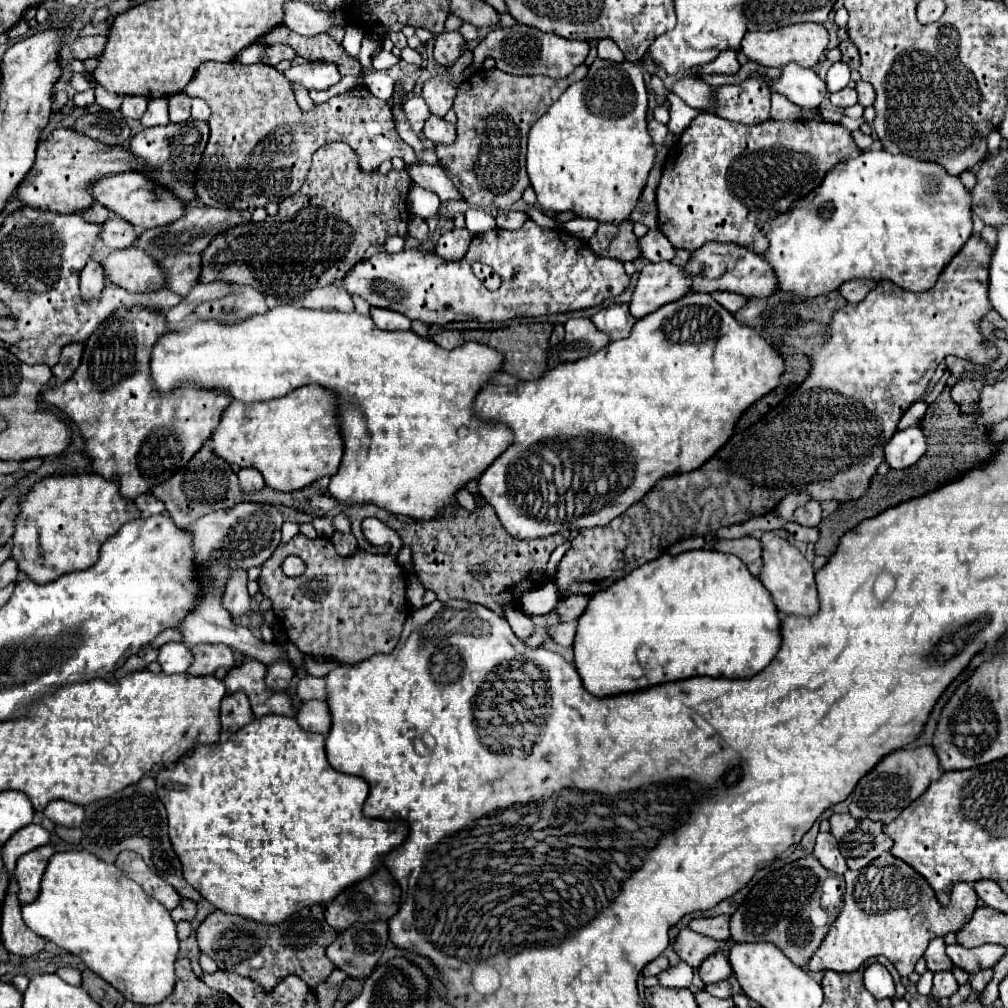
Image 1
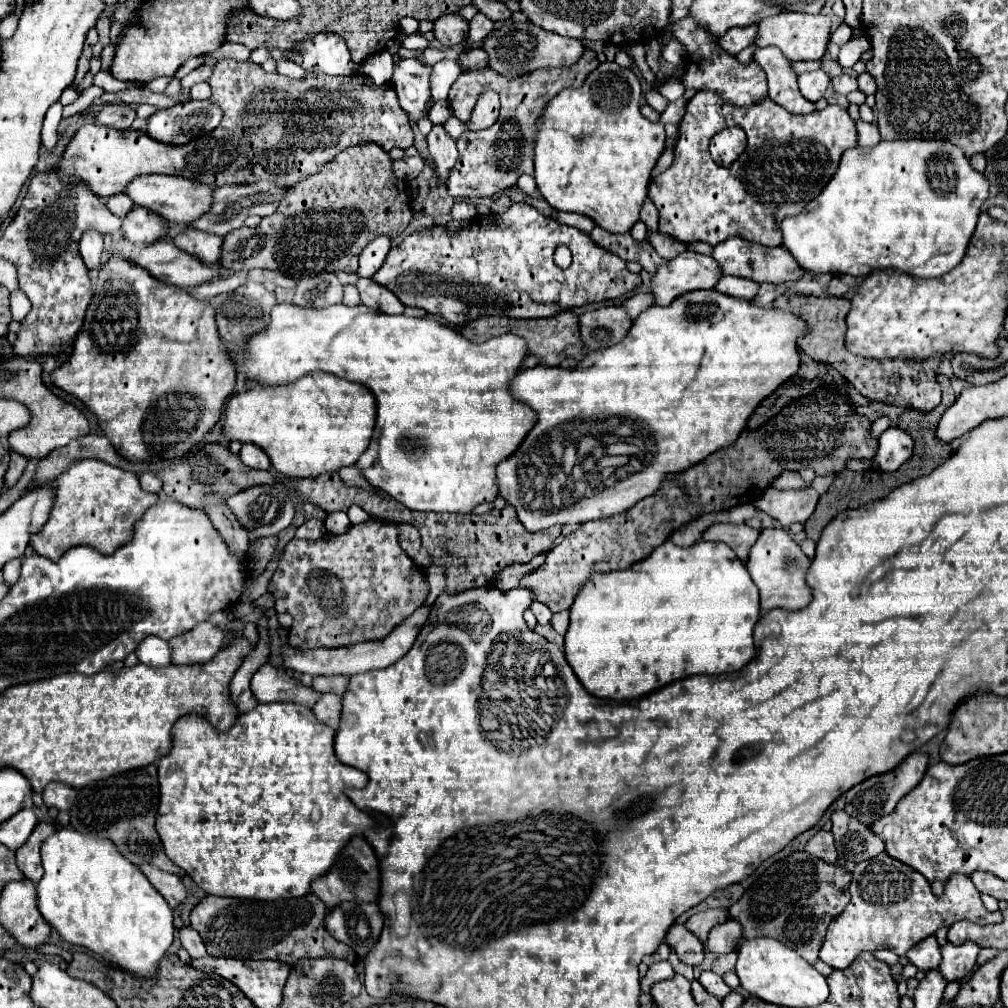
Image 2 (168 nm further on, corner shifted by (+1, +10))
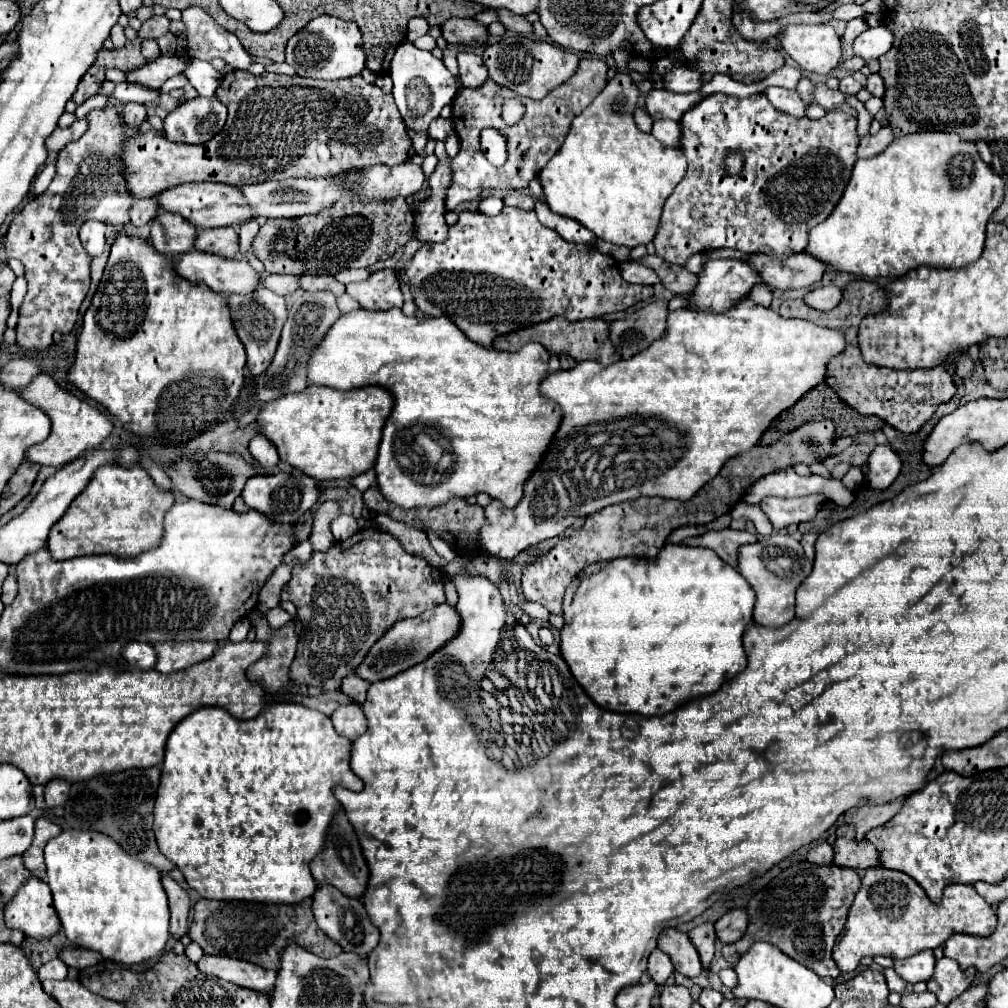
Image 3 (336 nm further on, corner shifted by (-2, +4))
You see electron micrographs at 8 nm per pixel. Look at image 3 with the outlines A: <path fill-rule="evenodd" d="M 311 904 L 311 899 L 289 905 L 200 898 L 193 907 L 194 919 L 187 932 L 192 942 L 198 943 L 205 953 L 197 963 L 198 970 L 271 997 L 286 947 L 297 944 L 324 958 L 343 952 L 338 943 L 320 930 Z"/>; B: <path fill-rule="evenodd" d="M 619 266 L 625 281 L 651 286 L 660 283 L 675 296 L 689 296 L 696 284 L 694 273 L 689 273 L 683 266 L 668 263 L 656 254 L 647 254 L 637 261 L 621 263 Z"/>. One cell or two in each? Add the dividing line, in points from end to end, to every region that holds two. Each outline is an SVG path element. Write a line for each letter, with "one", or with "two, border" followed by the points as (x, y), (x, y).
A: two, border (205, 954), (240, 958), (247, 962), (253, 962), (263, 968), (270, 968), (276, 972)
B: two, border (635, 261), (651, 268), (659, 282)

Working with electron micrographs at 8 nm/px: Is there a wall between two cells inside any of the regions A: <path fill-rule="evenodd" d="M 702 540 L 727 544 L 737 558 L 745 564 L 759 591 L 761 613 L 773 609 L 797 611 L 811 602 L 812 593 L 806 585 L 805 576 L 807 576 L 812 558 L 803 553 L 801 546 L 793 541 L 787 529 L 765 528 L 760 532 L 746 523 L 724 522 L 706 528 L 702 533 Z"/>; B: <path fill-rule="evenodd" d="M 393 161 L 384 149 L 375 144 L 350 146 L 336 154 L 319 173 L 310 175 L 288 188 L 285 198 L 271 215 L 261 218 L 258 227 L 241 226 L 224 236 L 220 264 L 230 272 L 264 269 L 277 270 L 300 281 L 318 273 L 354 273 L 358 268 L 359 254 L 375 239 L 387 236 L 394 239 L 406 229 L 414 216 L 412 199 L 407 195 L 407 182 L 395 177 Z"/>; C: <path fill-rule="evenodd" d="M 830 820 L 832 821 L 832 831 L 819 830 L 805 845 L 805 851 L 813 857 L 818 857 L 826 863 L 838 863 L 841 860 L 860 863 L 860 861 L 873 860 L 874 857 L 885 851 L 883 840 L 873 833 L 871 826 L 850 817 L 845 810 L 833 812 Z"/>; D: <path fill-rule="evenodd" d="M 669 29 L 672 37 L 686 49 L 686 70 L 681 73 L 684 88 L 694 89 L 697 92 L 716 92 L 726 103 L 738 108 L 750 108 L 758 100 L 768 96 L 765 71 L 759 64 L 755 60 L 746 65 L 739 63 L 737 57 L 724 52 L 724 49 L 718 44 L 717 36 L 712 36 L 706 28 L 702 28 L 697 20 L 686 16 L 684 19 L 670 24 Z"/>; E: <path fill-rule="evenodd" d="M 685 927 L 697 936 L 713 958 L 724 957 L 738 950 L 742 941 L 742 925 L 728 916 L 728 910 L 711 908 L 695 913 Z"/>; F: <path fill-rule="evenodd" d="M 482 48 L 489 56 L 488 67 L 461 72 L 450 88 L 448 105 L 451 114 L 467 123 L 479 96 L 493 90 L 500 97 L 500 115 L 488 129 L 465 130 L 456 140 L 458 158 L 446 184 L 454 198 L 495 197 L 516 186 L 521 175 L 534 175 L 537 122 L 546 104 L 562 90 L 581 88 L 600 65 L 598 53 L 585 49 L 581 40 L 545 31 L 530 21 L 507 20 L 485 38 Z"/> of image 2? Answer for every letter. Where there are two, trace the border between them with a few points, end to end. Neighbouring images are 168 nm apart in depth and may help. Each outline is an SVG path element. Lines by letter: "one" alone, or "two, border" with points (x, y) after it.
A: two, border (760, 532), (756, 541), (748, 550), (745, 563)
B: one
C: two, border (831, 831), (834, 846), (839, 860)
D: one
E: two, border (728, 916), (724, 922), (717, 924), (708, 933), (705, 944)
F: two, border (586, 49), (576, 62), (568, 66), (537, 68), (532, 72), (510, 79), (488, 67)

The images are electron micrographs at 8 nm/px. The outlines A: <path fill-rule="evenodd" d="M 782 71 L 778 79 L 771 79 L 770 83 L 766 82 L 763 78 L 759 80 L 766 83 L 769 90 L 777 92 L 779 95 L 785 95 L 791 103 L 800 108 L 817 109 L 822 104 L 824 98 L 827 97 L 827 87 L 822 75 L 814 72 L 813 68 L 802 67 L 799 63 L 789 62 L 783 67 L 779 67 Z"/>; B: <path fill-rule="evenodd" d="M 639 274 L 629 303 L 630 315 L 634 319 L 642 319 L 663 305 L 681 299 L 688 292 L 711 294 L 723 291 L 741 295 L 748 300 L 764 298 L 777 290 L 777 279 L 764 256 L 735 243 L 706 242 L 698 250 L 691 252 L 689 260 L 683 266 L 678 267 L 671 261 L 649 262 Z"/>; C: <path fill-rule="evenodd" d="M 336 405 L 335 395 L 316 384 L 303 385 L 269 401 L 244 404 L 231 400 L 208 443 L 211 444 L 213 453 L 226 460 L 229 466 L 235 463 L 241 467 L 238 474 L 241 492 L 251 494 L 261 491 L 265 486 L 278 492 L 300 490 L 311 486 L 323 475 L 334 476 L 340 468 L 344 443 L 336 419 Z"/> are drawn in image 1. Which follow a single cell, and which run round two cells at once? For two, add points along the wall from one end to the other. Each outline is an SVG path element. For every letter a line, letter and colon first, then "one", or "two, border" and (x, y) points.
A: one
B: two, border (682, 266), (683, 275), (689, 281), (691, 291)
C: two, border (241, 468), (252, 466), (261, 475), (265, 485)

